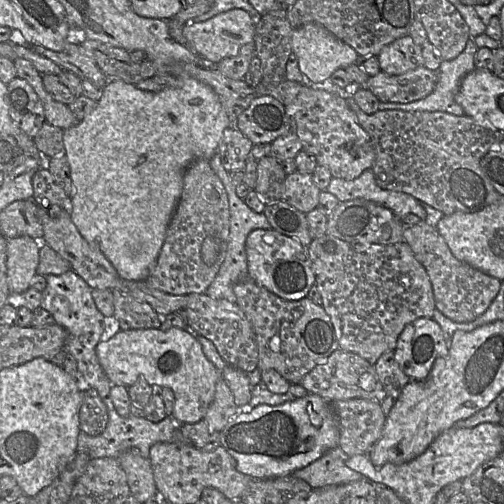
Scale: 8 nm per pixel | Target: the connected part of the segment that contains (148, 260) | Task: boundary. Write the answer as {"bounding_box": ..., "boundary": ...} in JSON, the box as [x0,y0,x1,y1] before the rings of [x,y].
{"bounding_box":[64,77,233,281],"boundary":[[[192,77],[181,78],[181,85],[165,88],[158,92],[139,89],[135,84],[120,79],[110,79],[101,90],[101,96],[95,109],[73,127],[64,130],[64,154],[70,167],[72,180],[72,196],[70,198],[73,224],[80,235],[91,245],[96,246],[114,266],[120,277],[130,281],[146,281],[154,269],[166,236],[167,227],[176,210],[183,189],[183,177],[186,169],[199,159],[210,160],[216,153],[225,129],[233,124],[229,120],[217,94],[206,84]]]}

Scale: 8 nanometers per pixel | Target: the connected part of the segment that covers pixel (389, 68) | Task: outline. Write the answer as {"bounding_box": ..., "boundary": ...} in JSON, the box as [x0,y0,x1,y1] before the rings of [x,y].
{"bounding_box":[377,35,423,75],"boundary":[[[407,35],[383,47],[377,56],[380,70],[400,75],[423,65],[422,47]]]}

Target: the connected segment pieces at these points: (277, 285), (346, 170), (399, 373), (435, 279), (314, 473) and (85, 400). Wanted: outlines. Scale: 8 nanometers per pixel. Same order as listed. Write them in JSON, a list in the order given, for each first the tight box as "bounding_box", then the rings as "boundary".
[{"bounding_box":[246,229,315,301],"boundary":[[[255,229],[246,239],[248,277],[259,286],[287,301],[298,301],[305,297],[315,286],[312,264],[303,247],[293,238],[282,235],[273,229]]]},{"bounding_box":[284,84,375,180],"boundary":[[[304,84],[296,98],[284,105],[289,130],[296,133],[302,150],[315,157],[317,165],[329,169],[333,178],[354,180],[375,161],[375,150],[369,134],[359,125],[345,97],[331,91],[327,85]]]},{"bounding_box":[374,351,411,401],"boundary":[[[394,351],[382,354],[374,365],[374,369],[386,394],[395,401],[411,379],[402,371],[394,357]]]},{"bounding_box":[403,220,501,323],"boundary":[[[425,220],[414,226],[405,227],[403,242],[411,248],[415,258],[425,268],[432,284],[436,309],[444,316],[457,323],[468,323],[477,319],[489,308],[500,290],[501,281],[455,258],[436,227],[427,224]]]},{"bounding_box":[292,446,373,489],"boundary":[[[338,446],[326,452],[322,457],[308,466],[292,474],[307,482],[312,489],[344,485],[346,483],[361,480],[373,484],[373,481],[346,466],[348,457],[349,456]]]},{"bounding_box":[79,388,108,436],"boundary":[[[89,388],[82,392],[79,410],[80,431],[89,436],[98,436],[108,423],[108,411],[98,392]]]}]

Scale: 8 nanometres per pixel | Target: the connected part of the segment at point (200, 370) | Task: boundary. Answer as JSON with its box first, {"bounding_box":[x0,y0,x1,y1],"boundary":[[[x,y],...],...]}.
{"bounding_box":[96,328,221,424],"boundary":[[[169,328],[119,331],[96,346],[96,355],[105,375],[113,385],[129,387],[139,381],[170,388],[175,396],[172,412],[180,424],[196,423],[213,401],[221,372],[206,358],[198,340],[184,329]]]}

